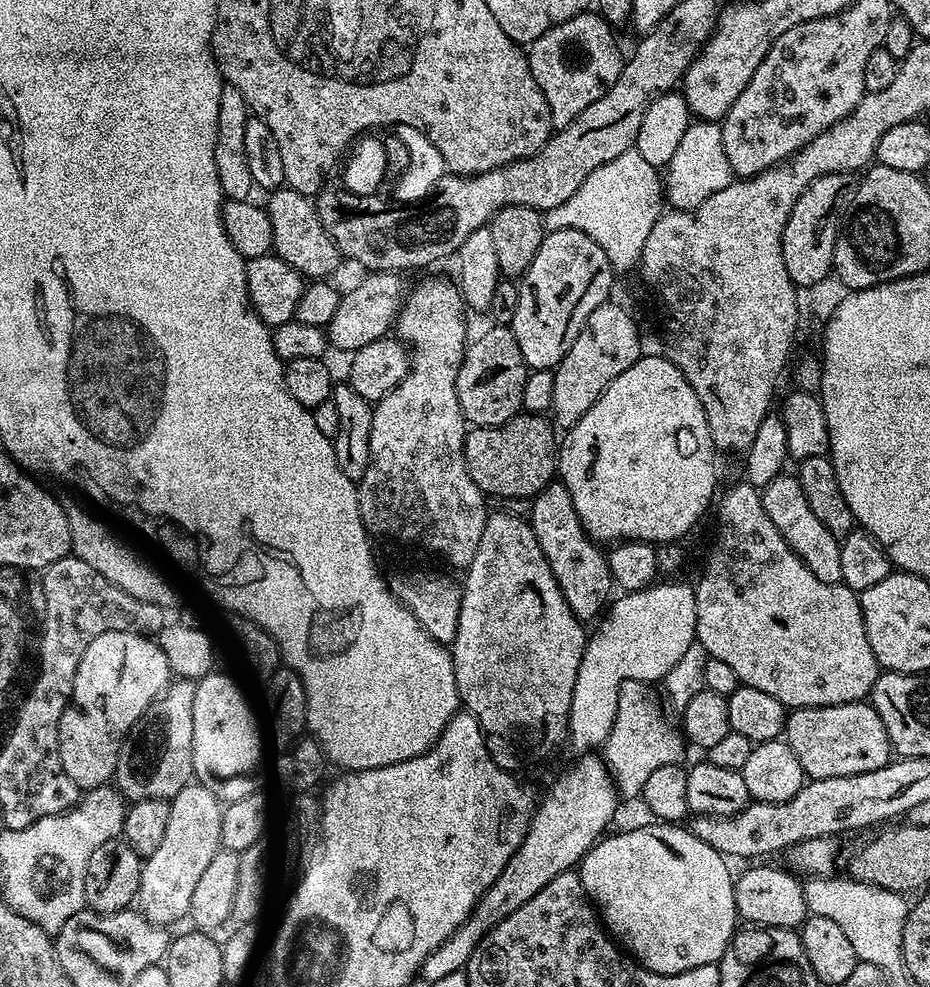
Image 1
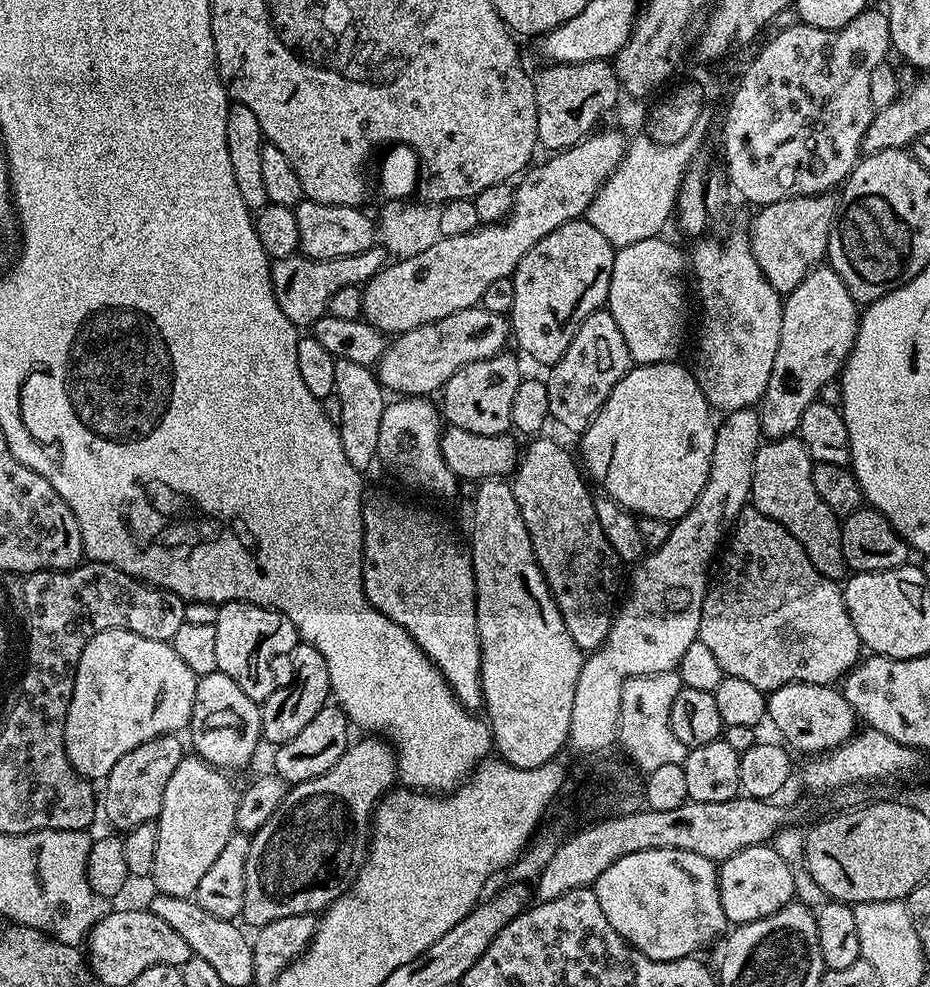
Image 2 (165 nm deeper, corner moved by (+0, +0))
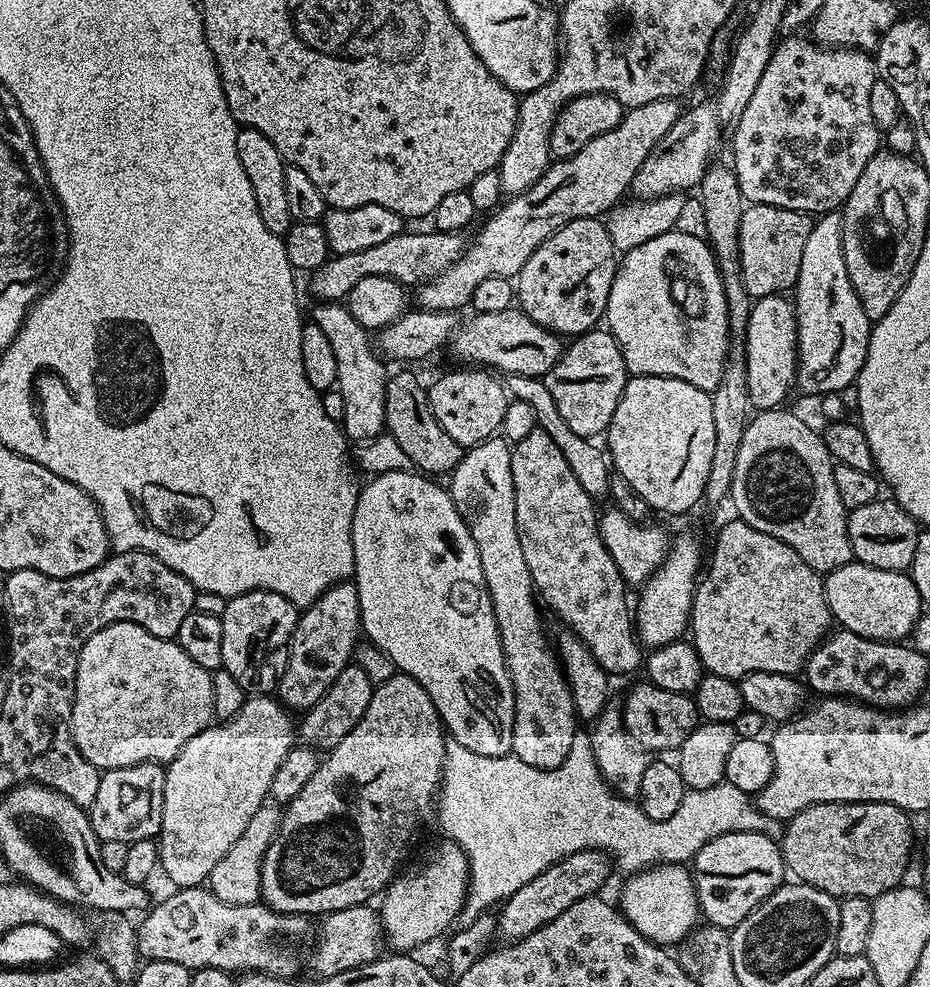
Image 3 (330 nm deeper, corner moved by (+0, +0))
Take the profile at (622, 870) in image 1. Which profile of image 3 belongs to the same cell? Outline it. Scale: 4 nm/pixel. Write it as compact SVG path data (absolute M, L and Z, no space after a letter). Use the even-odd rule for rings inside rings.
M653 864L627 877L620 892L618 907L629 924L648 940L661 946L676 946L697 927L701 915L700 899L696 896L696 882L684 864Z

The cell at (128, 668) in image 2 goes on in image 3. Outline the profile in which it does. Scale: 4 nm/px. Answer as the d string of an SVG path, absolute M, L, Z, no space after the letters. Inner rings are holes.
M118 622L100 628L82 646L76 671L76 693L70 727L82 754L95 768L107 770L173 760L204 728L213 723L212 672L198 666L175 640L163 640L142 626Z

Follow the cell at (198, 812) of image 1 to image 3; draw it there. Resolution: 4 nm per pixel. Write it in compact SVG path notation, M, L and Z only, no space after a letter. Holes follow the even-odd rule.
M252 694L245 699L240 713L231 720L213 723L204 728L182 750L167 761L164 768L164 801L162 802L162 822L158 847L160 868L176 883L177 889L194 888L203 885L210 870L218 866L219 860L238 842L242 830L250 823L250 818L269 799L270 782L274 782L274 770L282 766L282 758L294 746L294 720L289 709L279 699L268 694Z

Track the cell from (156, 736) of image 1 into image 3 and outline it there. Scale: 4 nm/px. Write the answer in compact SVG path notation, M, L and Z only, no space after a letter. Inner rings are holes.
M159 763L107 769L98 782L98 795L90 809L92 829L97 840L133 844L159 837L165 790L164 768Z

